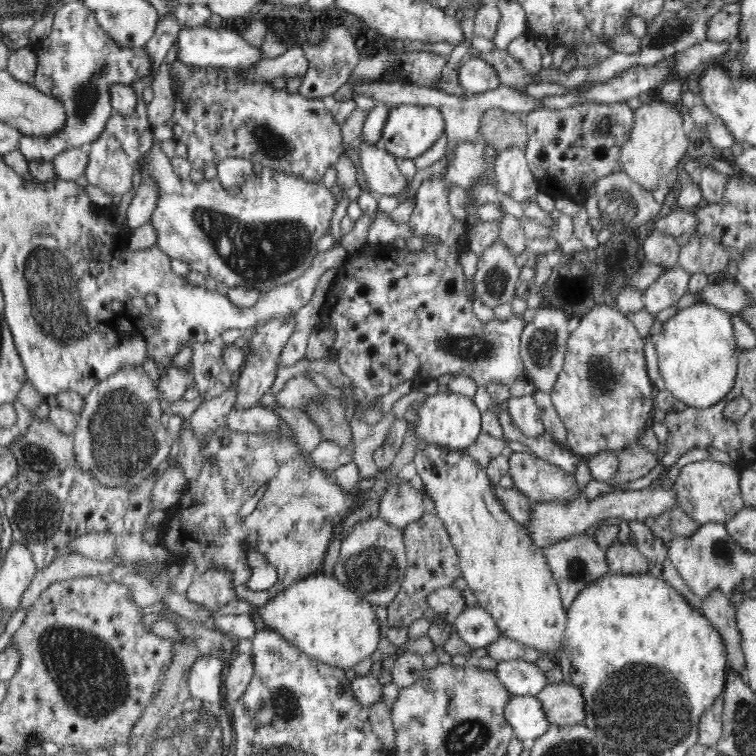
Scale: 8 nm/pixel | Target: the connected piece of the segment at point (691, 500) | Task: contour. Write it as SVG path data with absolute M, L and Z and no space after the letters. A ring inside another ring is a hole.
M702 460L688 463L680 468L681 474L674 485L669 488L674 491L681 509L698 523L704 526L708 523L725 524L734 518L744 508L742 493L740 493L740 473L730 465L724 465L713 460Z

